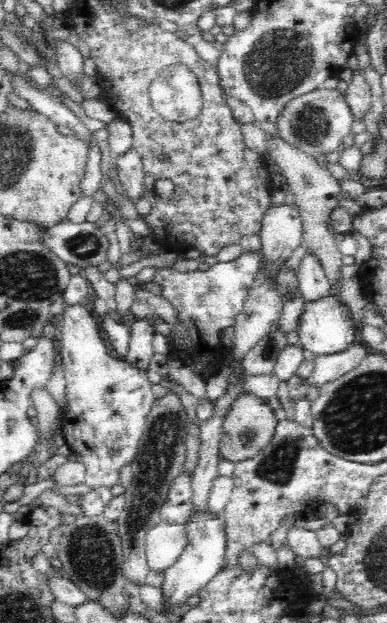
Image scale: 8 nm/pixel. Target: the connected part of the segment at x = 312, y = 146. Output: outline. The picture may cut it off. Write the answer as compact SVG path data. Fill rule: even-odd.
M321 87L289 101L281 111L276 124L278 135L300 151L314 158L319 155L335 158L344 147L343 140L351 132L353 122L354 116L345 100L345 94L339 92L337 88Z

